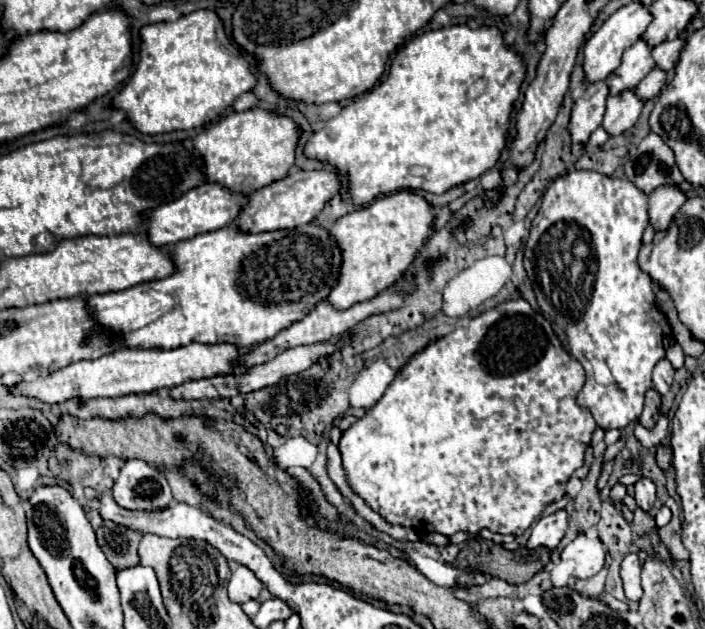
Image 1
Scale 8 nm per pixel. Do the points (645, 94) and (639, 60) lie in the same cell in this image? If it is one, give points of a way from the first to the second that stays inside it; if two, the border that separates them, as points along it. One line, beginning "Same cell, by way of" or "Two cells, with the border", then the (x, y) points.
Two cells, with the border (634, 90), (637, 84), (656, 67)

